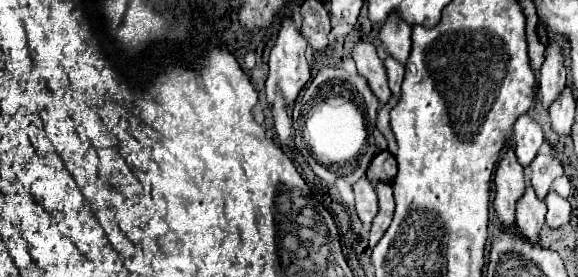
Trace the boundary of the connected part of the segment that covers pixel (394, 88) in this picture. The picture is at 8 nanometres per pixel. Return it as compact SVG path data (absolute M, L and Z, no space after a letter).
M386 57L384 61L386 71L388 71L388 83L390 83L390 91L396 93L396 99L400 99L400 83L404 79L404 65L400 61L396 61L394 57Z

